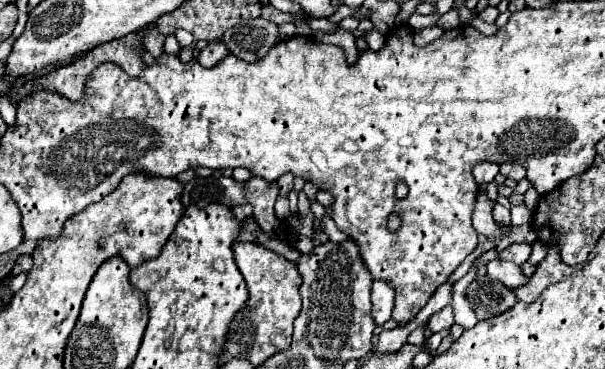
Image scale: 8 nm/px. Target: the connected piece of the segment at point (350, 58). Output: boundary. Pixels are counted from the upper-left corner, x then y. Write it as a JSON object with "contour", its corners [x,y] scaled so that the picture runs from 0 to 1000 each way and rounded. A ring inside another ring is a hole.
{"contour":[[[559,79],[554,87],[542,92],[522,81],[517,106],[527,117],[552,119],[567,130],[574,152],[574,168],[577,168],[577,173],[587,173],[587,168],[590,168],[592,133],[587,119],[587,100],[579,87]]]}

